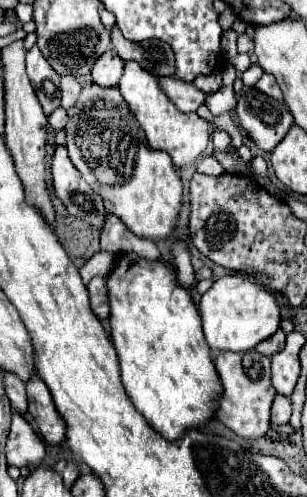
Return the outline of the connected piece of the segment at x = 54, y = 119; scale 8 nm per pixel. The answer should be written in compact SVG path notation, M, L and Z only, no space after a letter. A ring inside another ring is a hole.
M56 108L56 110L48 116L48 124L50 124L52 130L62 130L62 128L66 126L66 122L68 122L68 114L66 114L64 108Z

